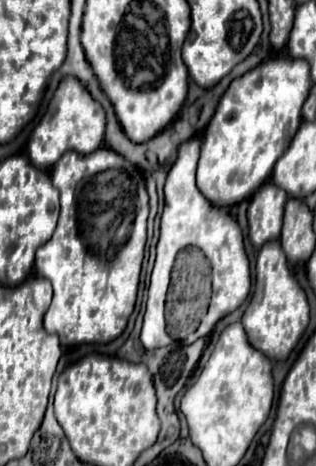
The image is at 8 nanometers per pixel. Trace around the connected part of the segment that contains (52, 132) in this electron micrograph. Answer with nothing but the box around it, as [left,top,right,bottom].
[29,79,105,171]

